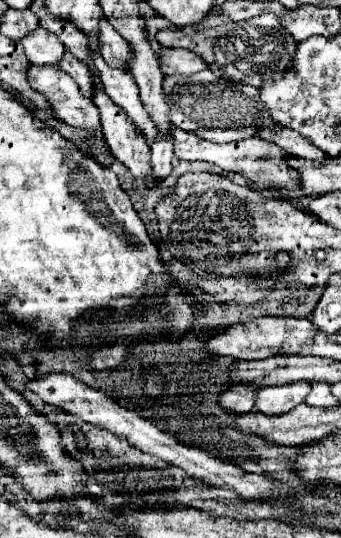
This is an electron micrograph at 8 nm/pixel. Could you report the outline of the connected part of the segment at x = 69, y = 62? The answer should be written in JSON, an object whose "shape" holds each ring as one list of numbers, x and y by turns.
{"shape":[[64,54,62,62,60,62,60,70,64,70,68,76,74,78,74,82,78,84,82,96,92,98,94,96,94,82,92,82,92,74,88,70,88,66,84,62,80,62,76,56,72,54]]}

